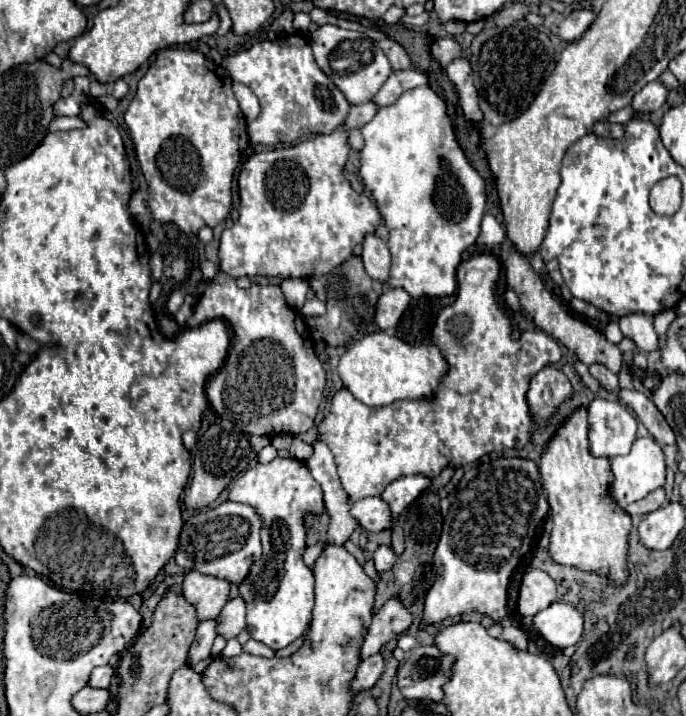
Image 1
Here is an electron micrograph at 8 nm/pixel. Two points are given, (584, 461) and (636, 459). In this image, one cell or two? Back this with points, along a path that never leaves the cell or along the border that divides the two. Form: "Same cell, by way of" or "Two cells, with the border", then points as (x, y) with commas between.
Two cells, with the border (610, 459), (612, 482), (609, 488), (609, 496), (611, 497), (611, 500), (615, 502), (619, 510), (625, 511)

